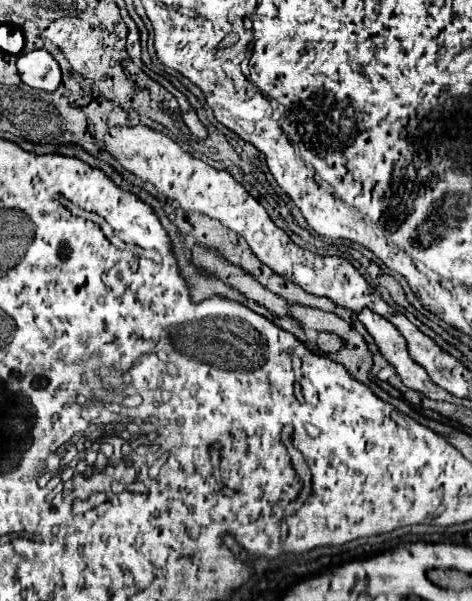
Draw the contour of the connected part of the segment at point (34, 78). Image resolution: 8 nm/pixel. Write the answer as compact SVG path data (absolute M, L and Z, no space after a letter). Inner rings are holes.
M47 50L21 52L17 58L17 72L31 88L53 92L61 84L61 68Z

